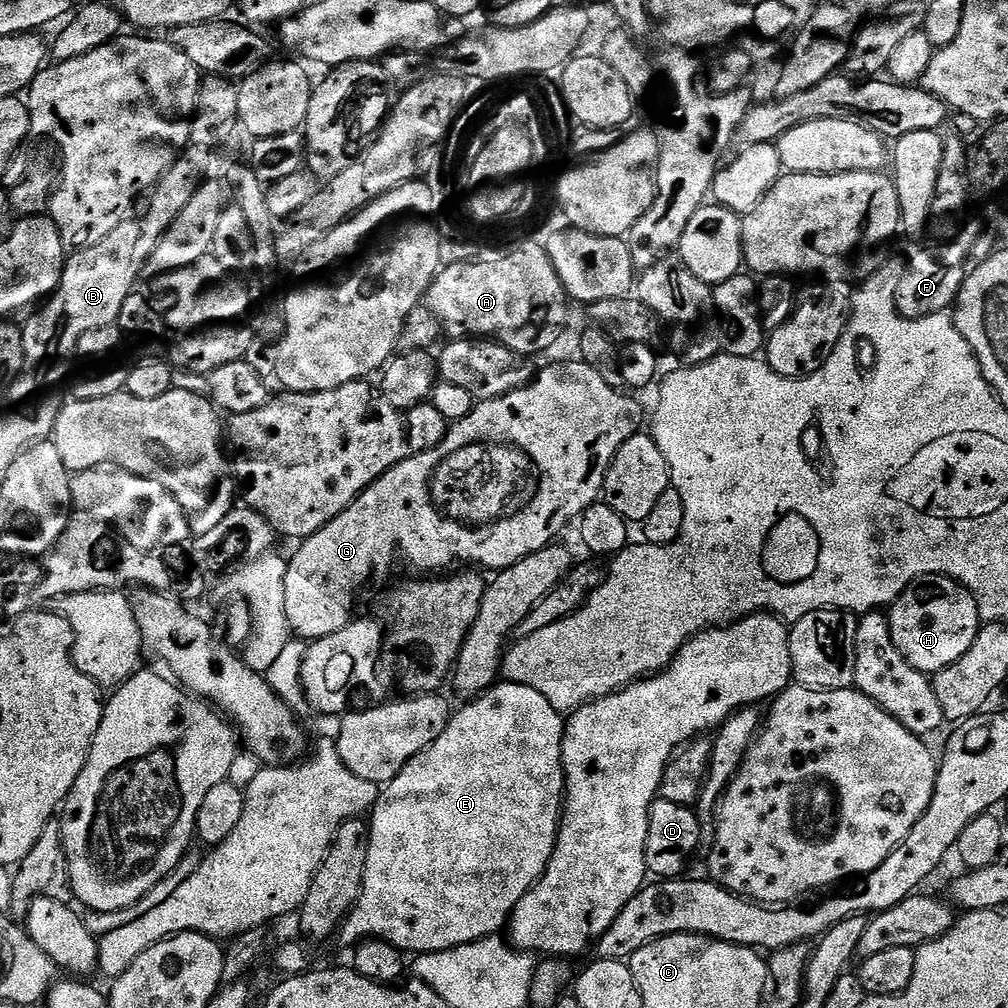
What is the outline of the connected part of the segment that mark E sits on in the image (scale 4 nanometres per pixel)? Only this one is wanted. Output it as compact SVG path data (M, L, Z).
M507 682L497 683L495 688L465 703L463 707L461 712L459 709L453 715L448 721L446 730L438 734L438 738L427 750L418 753L389 784L383 785L380 797L370 813L368 853L360 899L348 913L338 933L338 940L348 944L347 946L355 946L365 938L371 938L390 942L405 954L419 954L450 950L481 940L484 936L497 935L501 931L500 927L503 924L505 927L511 921L512 911L516 909L520 899L541 879L548 868L556 845L560 818L563 815L564 764L561 762L565 725L563 715L554 710L538 690Z

